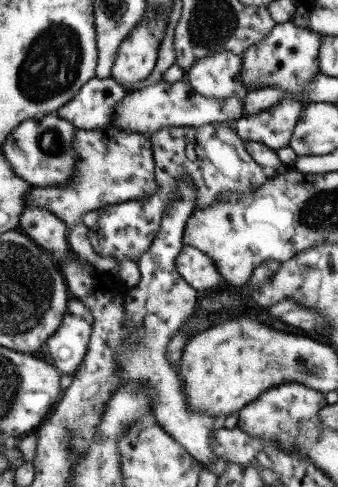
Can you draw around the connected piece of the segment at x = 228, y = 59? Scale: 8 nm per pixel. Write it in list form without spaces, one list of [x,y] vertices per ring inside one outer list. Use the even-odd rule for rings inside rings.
[[[222,51],[200,58],[186,74],[192,88],[201,95],[228,98],[244,87],[241,80],[242,62],[242,56]]]

